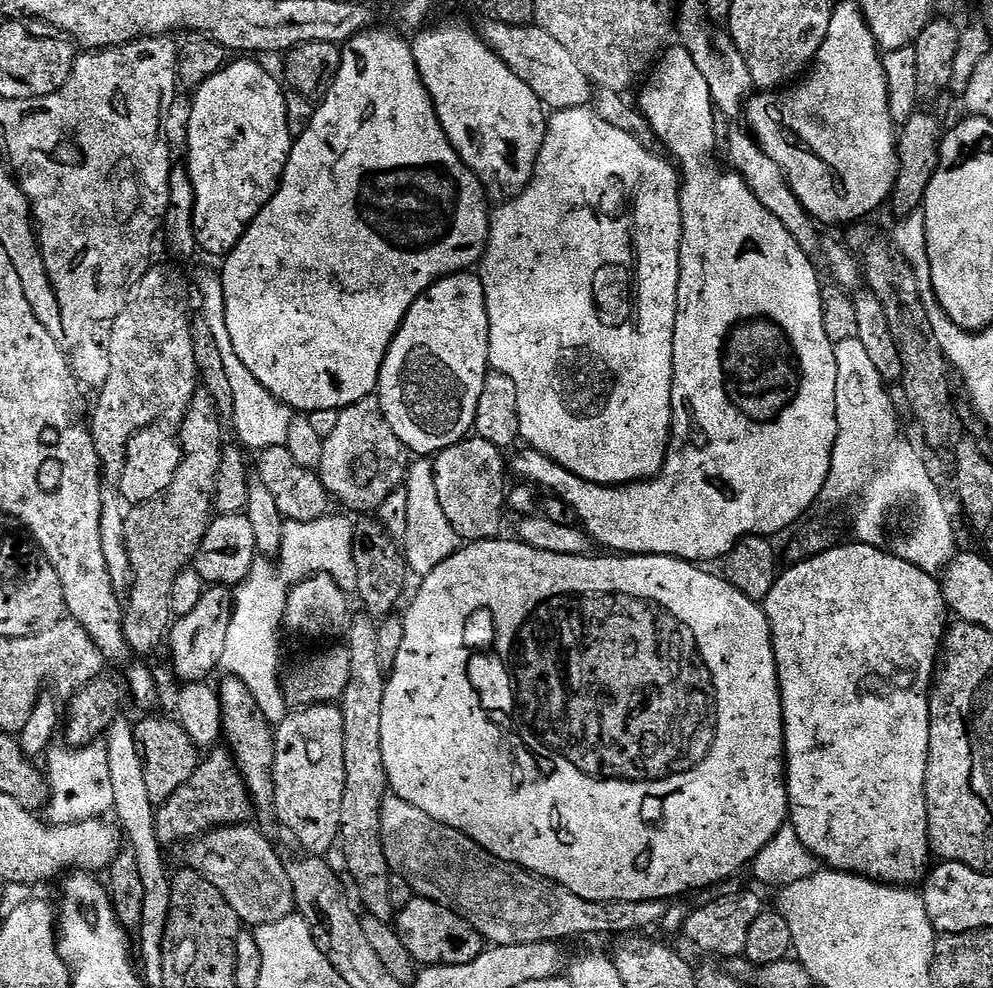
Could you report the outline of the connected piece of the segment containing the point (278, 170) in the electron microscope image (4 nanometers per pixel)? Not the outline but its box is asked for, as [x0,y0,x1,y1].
[188,58,294,257]

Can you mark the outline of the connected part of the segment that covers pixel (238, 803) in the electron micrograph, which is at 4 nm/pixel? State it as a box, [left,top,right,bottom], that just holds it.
[156,746,254,846]

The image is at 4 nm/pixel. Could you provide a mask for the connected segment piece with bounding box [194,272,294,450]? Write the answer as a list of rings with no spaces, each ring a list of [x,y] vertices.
[[[204,272],[200,281],[194,284],[194,288],[200,291],[200,304],[204,307],[204,324],[212,335],[211,343],[218,354],[222,354],[222,363],[225,366],[226,375],[230,380],[231,391],[234,394],[234,416],[231,425],[236,426],[236,436],[239,443],[245,449],[256,448],[263,450],[274,446],[285,446],[288,443],[290,426],[294,423],[294,413],[287,408],[281,400],[274,398],[246,366],[242,366],[242,358],[234,354],[234,342],[230,342],[230,330],[226,330],[226,302],[224,301],[224,281],[219,275],[212,272]]]

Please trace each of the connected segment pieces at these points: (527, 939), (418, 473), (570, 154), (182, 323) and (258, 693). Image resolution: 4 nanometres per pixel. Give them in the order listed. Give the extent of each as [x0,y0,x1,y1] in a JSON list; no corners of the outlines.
[[380,795,650,946],[402,458,462,577],[478,108,682,486],[90,267,198,486],[221,557,292,724]]

